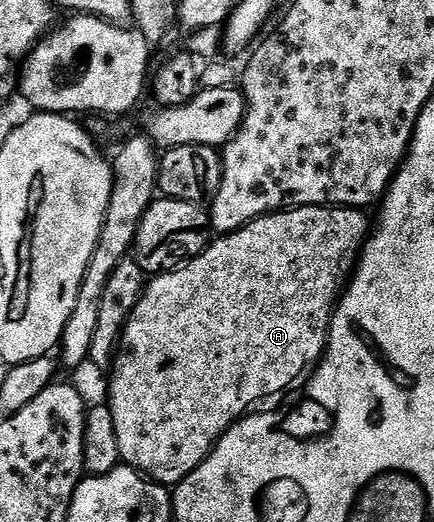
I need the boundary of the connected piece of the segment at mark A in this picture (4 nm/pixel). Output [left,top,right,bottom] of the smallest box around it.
[107,206,371,486]

